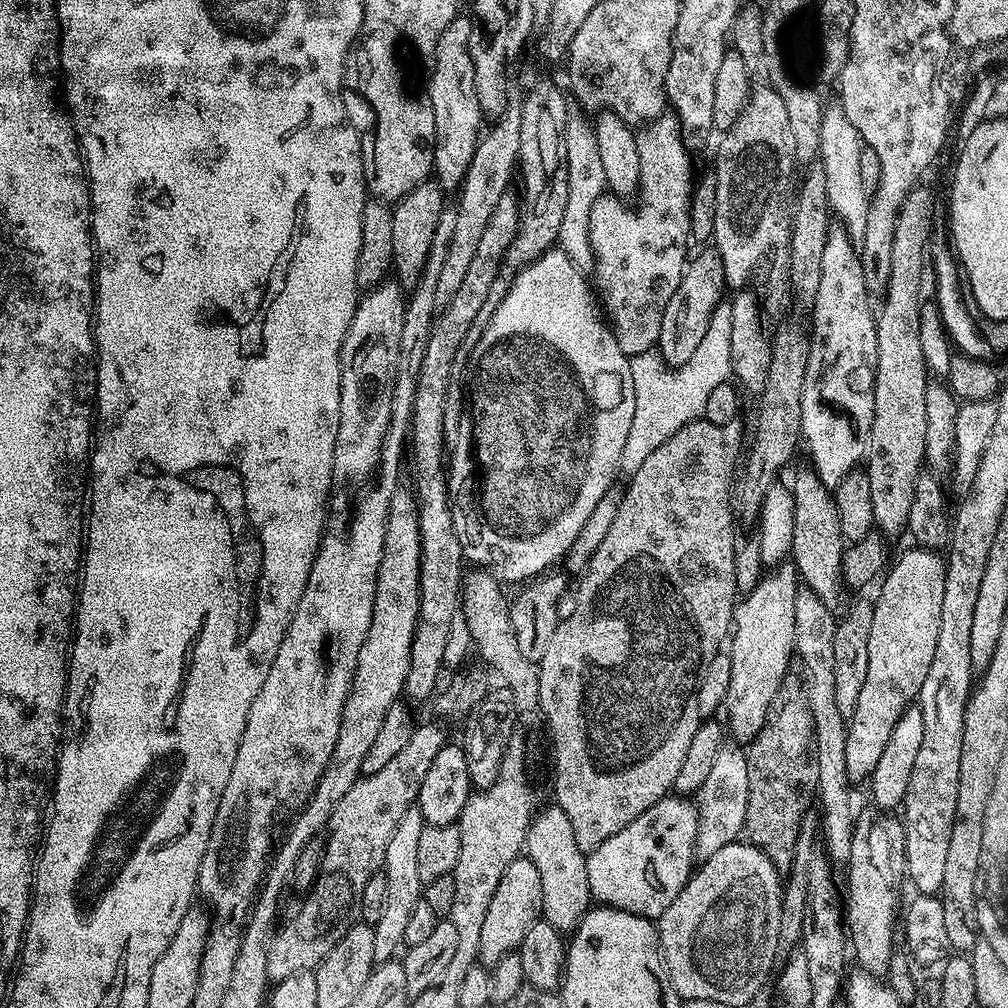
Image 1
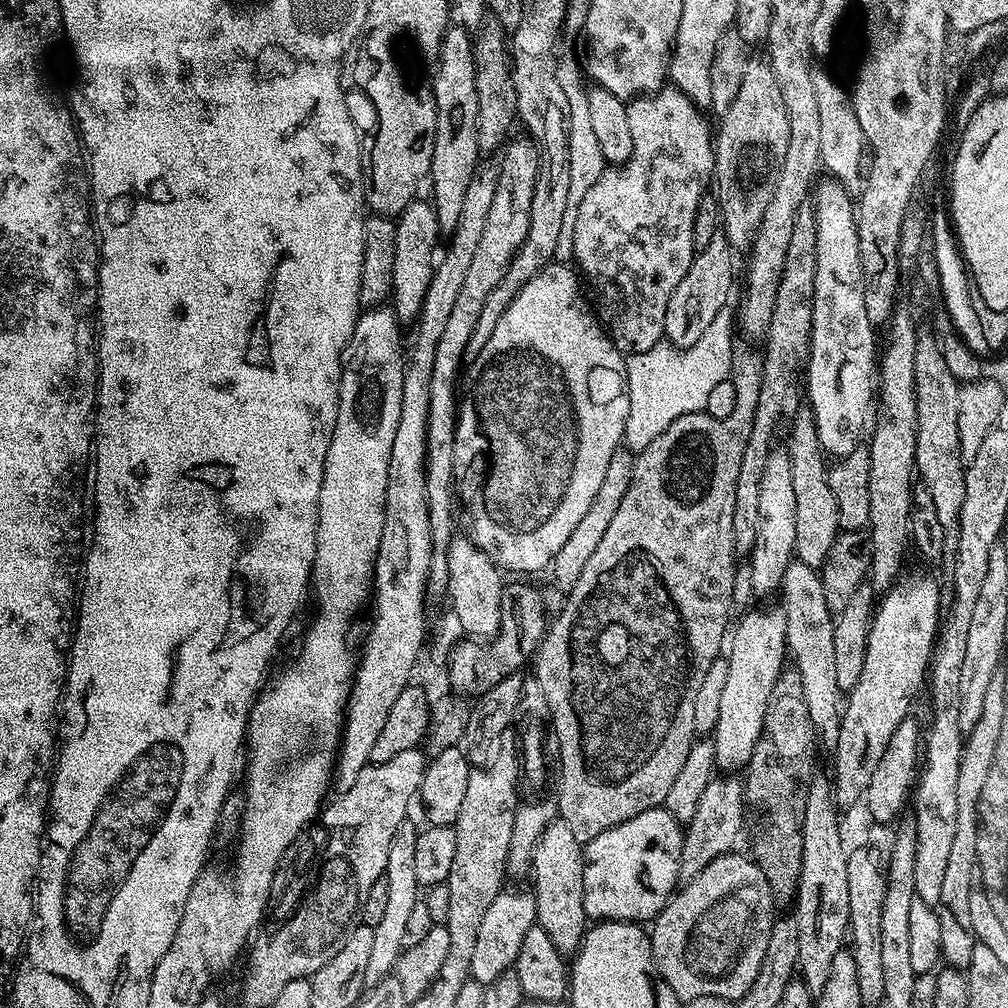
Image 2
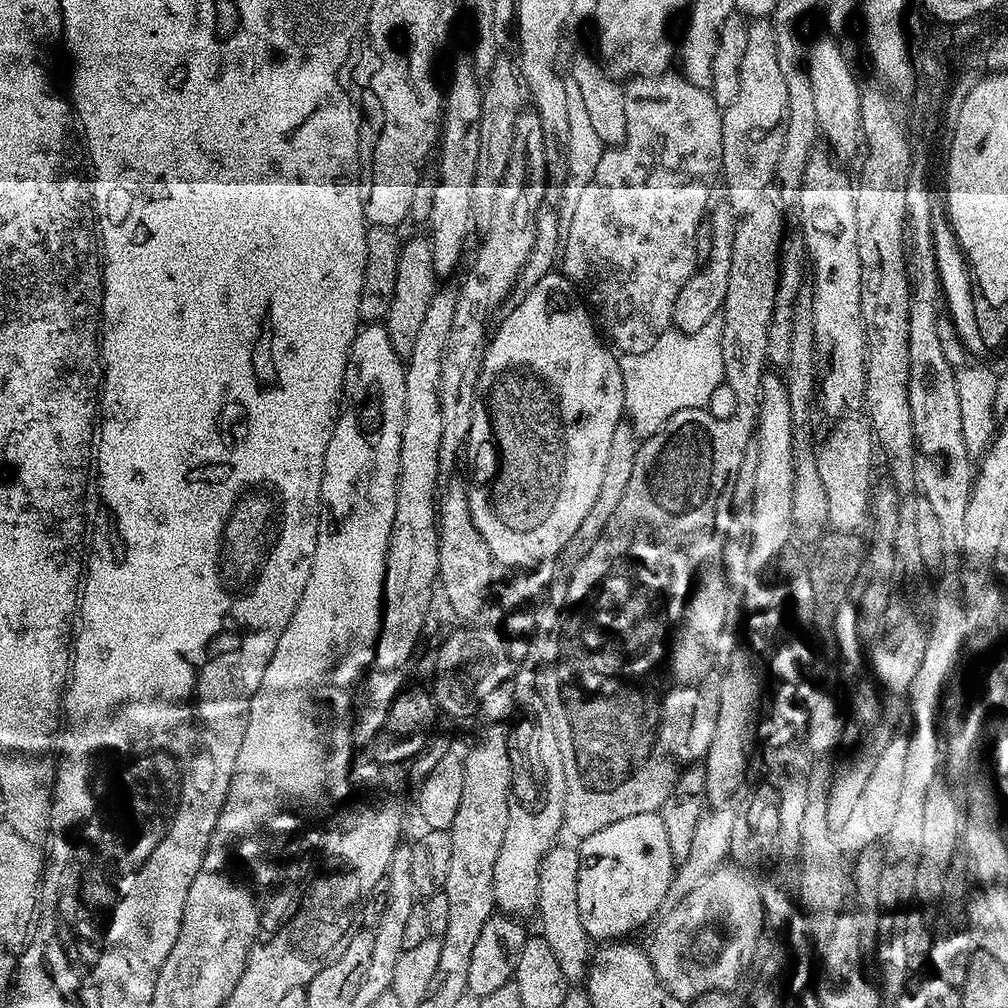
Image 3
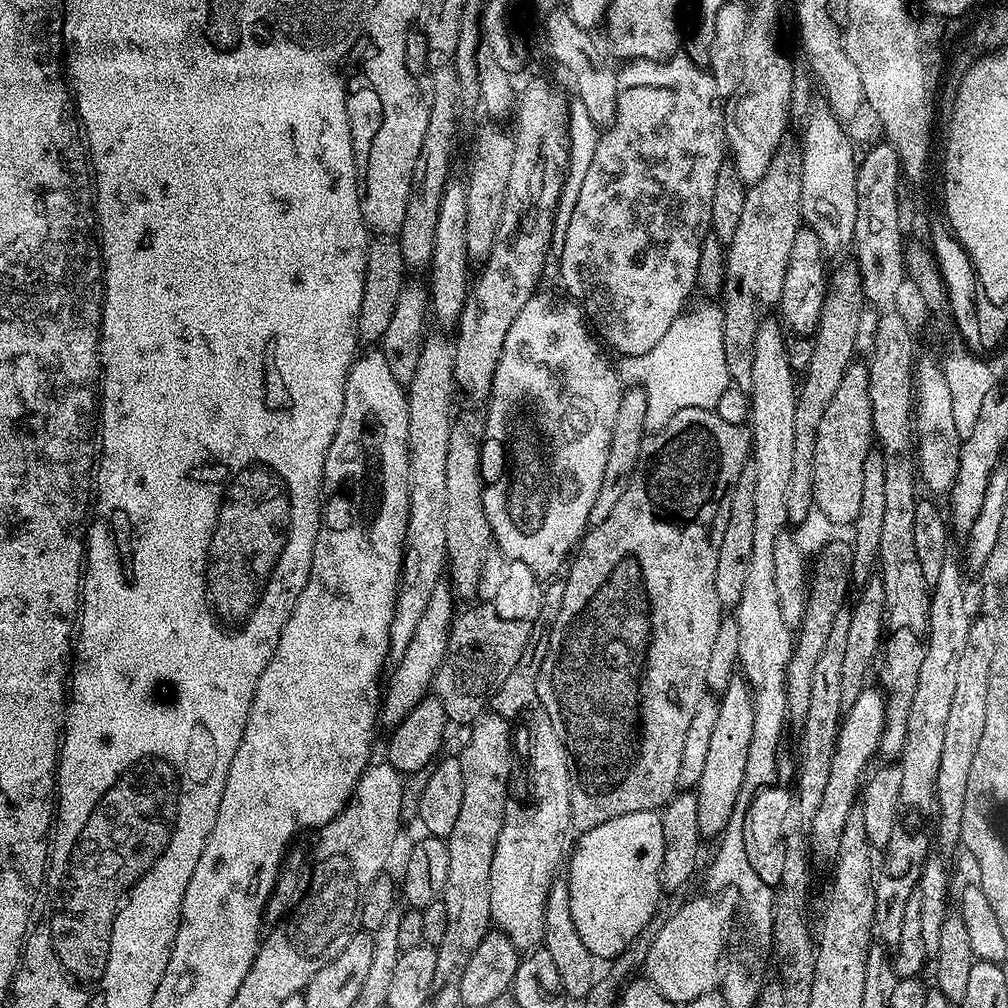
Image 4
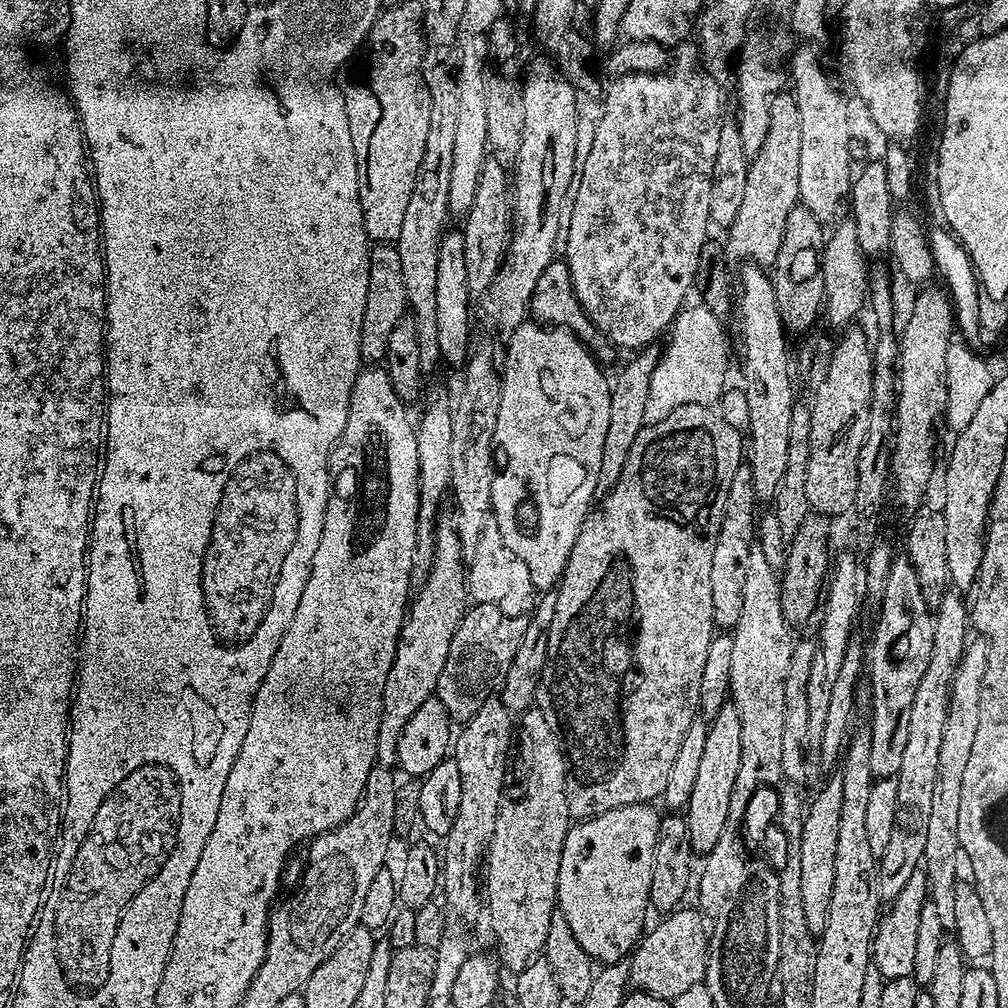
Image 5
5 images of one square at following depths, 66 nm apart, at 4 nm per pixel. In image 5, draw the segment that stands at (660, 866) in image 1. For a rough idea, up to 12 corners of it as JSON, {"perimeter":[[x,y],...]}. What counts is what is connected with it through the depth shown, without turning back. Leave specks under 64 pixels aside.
{"perimeter":[[660,816],[573,823],[556,903],[601,965],[646,931]]}

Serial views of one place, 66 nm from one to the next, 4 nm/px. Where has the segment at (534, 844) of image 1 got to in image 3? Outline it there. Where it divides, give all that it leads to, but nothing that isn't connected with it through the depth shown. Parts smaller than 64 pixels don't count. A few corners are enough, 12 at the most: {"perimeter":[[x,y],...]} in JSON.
{"perimeter":[[563,842],[542,858],[539,935],[569,985],[594,948],[578,914],[580,854]]}

